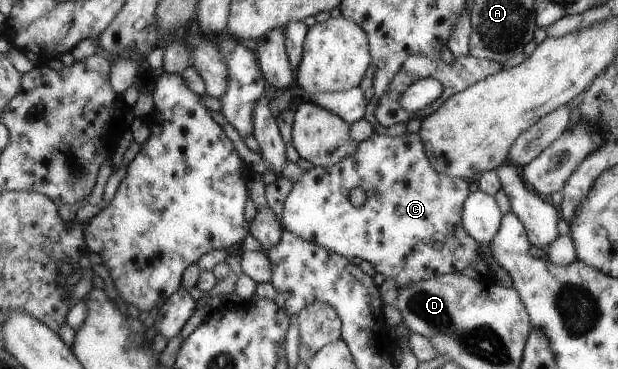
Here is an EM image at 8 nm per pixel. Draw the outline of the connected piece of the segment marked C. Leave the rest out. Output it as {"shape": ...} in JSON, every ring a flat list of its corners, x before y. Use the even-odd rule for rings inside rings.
{"shape":[[406,132,397,137,372,133,358,144,355,154,343,158,336,165,327,168,305,165,304,171,292,185,283,202,279,219,282,229,304,242,321,246,348,260,355,257,369,262,375,273,383,275,384,280,395,280,397,290,411,282,427,280,437,274,459,273,475,260,491,256,488,246,479,246,461,226,462,204,467,198,467,181,437,172,428,162,417,133],[351,188,361,188,367,196,359,208,355,208,347,198]]}

